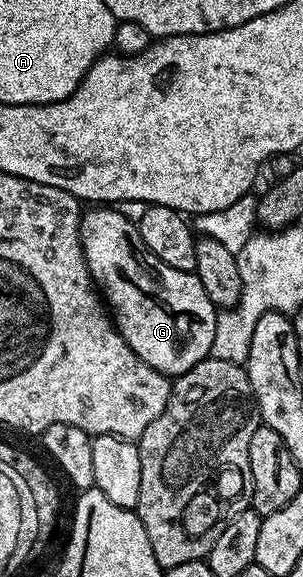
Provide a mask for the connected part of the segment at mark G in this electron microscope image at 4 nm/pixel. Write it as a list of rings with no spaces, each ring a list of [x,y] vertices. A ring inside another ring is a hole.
[[[97,205],[86,210],[81,216],[81,248],[89,276],[111,312],[114,327],[138,359],[160,375],[176,377],[212,356],[219,308],[207,297],[199,276],[192,271],[180,271],[171,269],[171,265],[163,265],[163,261],[159,261],[159,257],[143,245],[143,237],[134,220],[109,205]]]

